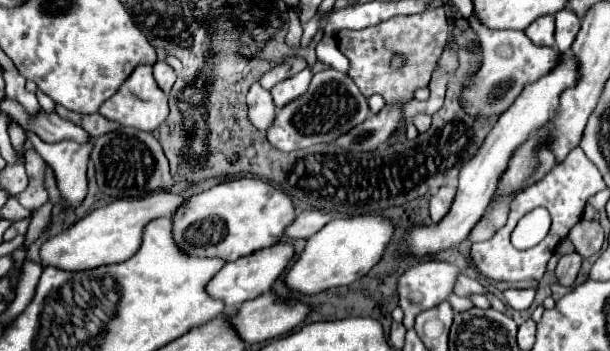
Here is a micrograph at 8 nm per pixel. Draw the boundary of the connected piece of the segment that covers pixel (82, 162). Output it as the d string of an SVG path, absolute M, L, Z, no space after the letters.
M27 133L27 137L31 139L37 153L45 159L45 163L53 169L57 189L67 207L79 207L87 195L87 163L93 145L79 145L75 141L45 143L39 141L35 133Z

